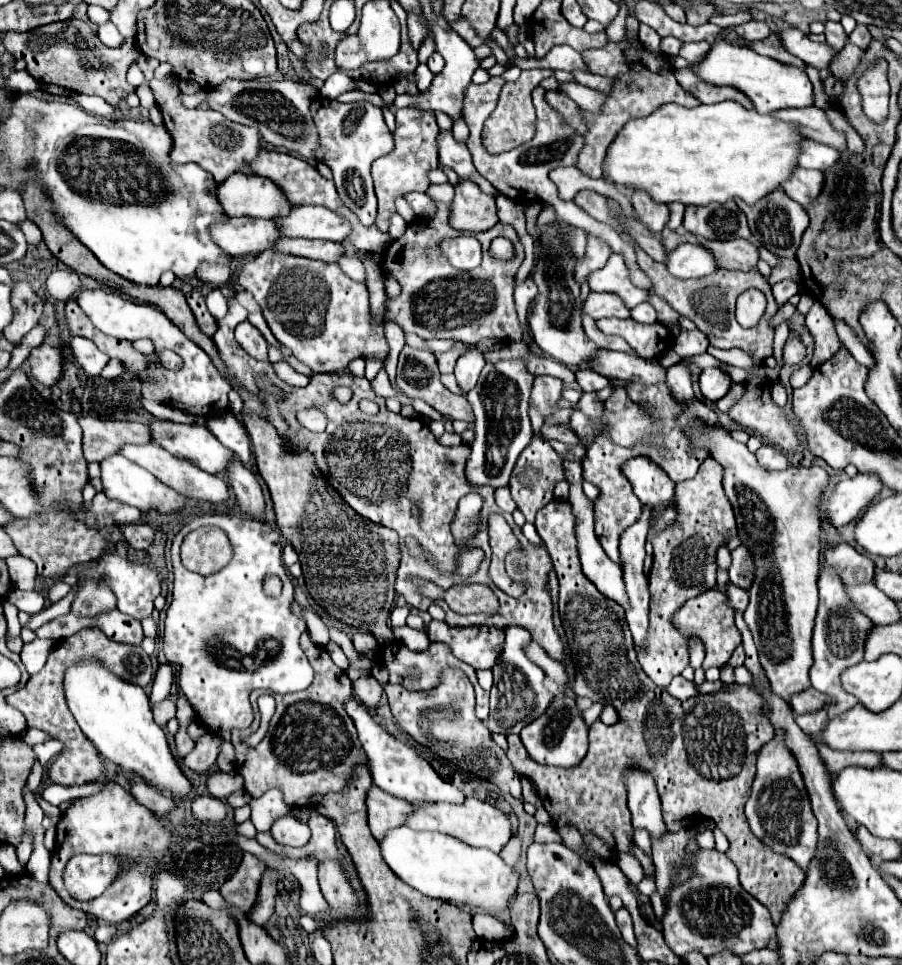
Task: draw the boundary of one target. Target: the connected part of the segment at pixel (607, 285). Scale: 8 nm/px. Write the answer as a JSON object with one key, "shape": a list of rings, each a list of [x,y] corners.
{"shape":[[[611,254],[607,264],[601,270],[593,270],[587,276],[587,284],[593,292],[611,292],[617,294],[627,308],[635,308],[645,302],[649,292],[631,284],[625,260],[621,254]]]}

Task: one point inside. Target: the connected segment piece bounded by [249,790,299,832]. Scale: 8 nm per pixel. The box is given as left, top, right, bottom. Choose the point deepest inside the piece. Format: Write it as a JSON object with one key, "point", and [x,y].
{"point":[264,811]}

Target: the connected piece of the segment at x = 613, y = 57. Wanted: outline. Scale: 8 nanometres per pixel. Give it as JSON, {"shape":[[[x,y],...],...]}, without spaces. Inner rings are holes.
{"shape":[[[629,16],[627,18],[627,30],[629,30],[629,38],[623,38],[619,42],[607,40],[607,44],[599,50],[585,50],[581,52],[583,62],[587,66],[587,70],[591,74],[599,74],[599,76],[607,76],[613,80],[613,88],[607,92],[607,100],[601,106],[601,114],[593,114],[593,112],[585,112],[583,110],[583,118],[585,118],[585,126],[587,126],[587,134],[583,150],[579,152],[577,158],[577,168],[589,176],[589,178],[601,178],[601,160],[605,156],[605,150],[609,146],[609,142],[615,138],[615,134],[619,132],[619,128],[631,120],[631,118],[641,118],[651,114],[657,106],[667,104],[667,102],[675,102],[679,106],[685,108],[693,108],[699,106],[699,100],[693,98],[689,92],[685,92],[673,72],[671,62],[661,56],[655,54],[651,50],[647,50],[639,38],[637,38],[637,18]]]}

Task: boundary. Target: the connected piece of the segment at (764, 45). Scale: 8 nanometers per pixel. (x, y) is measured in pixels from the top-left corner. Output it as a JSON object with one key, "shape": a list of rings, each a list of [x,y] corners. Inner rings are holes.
{"shape":[[[773,32],[773,34],[769,34],[763,42],[755,42],[755,44],[749,44],[749,48],[751,50],[755,50],[757,54],[765,54],[765,56],[769,56],[769,58],[777,58],[779,62],[783,62],[783,64],[787,64],[787,66],[799,66],[801,70],[805,70],[807,66],[805,66],[805,62],[801,62],[799,58],[795,58],[795,56],[791,56],[789,52],[785,52],[783,50],[783,46],[779,44],[779,38],[777,38],[777,34]]]}

